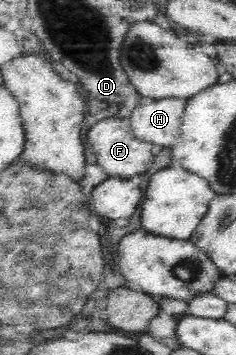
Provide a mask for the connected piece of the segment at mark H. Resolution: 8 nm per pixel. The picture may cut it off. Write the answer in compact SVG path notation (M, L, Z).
M141 98L129 119L133 135L140 140L170 148L181 133L185 98Z

